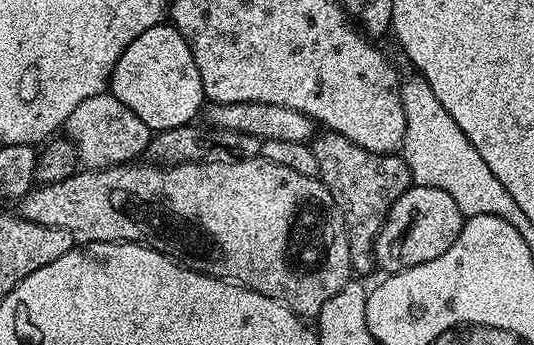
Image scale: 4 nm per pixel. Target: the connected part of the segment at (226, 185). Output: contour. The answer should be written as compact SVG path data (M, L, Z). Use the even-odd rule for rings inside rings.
M263 158L246 162L206 162L161 166L129 162L113 168L77 170L62 182L42 184L21 196L19 215L42 226L70 230L73 237L98 244L143 244L163 252L203 276L230 280L282 302L301 318L315 318L354 276L344 216L320 179L297 174Z

